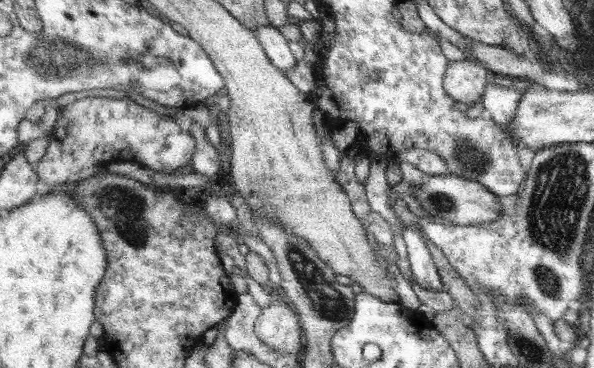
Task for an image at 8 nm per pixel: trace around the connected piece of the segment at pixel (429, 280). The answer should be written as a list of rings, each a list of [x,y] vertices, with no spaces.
[[[411,224],[403,230],[403,236],[414,278],[417,278],[417,282],[423,288],[444,292],[442,276],[431,254],[431,248],[427,246],[427,242],[425,242],[425,238],[421,234],[420,226]]]

